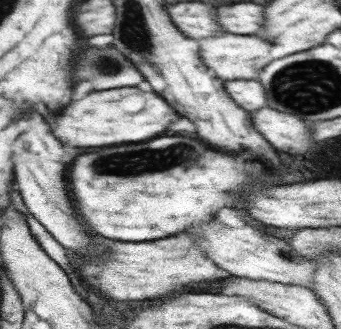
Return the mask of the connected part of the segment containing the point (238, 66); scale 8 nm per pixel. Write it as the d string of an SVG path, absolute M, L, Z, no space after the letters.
M226 33L226 35L220 34L220 37L200 39L200 43L202 43L202 63L206 67L210 67L224 81L239 79L258 80L260 70L268 62L280 58L274 47L266 39L258 39L256 35L230 35L230 33Z

